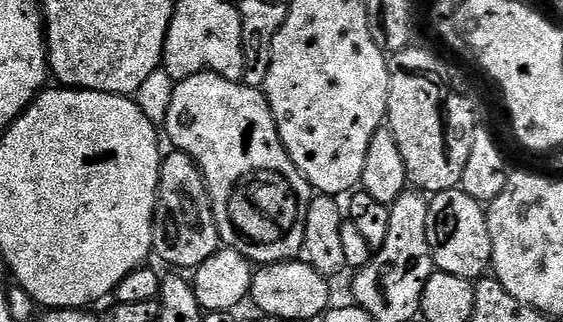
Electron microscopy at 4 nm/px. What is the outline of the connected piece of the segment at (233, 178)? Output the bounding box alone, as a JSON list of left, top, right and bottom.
[163,72,315,266]

